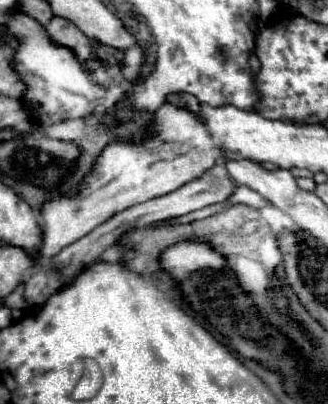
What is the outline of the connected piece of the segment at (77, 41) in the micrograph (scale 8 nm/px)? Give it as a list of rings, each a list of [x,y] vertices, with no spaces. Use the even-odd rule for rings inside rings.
[[[54,17],[48,25],[46,31],[50,33],[54,43],[72,47],[72,51],[76,51],[76,57],[80,61],[86,61],[92,55],[92,41],[68,19],[64,17]]]

